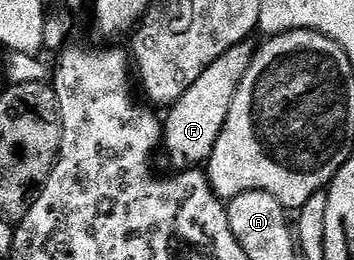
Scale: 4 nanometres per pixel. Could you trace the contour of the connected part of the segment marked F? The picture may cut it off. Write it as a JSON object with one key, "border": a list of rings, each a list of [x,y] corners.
{"border":[[[247,41],[228,49],[224,57],[218,57],[196,81],[169,108],[164,119],[164,152],[170,158],[171,168],[194,169],[205,164],[210,158],[212,149],[216,149],[216,141],[224,129],[224,121],[228,121],[228,109],[232,109],[232,101],[236,97],[236,89],[240,89],[240,81],[244,81],[244,73],[254,60],[255,44]]]}

